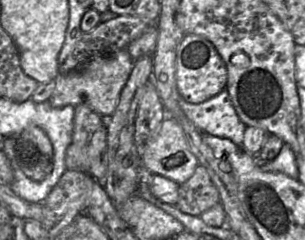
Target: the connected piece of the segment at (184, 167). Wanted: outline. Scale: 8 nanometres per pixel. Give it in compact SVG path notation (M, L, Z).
M166 117L143 149L143 166L150 174L161 175L181 186L193 176L198 165L183 129L174 119Z

